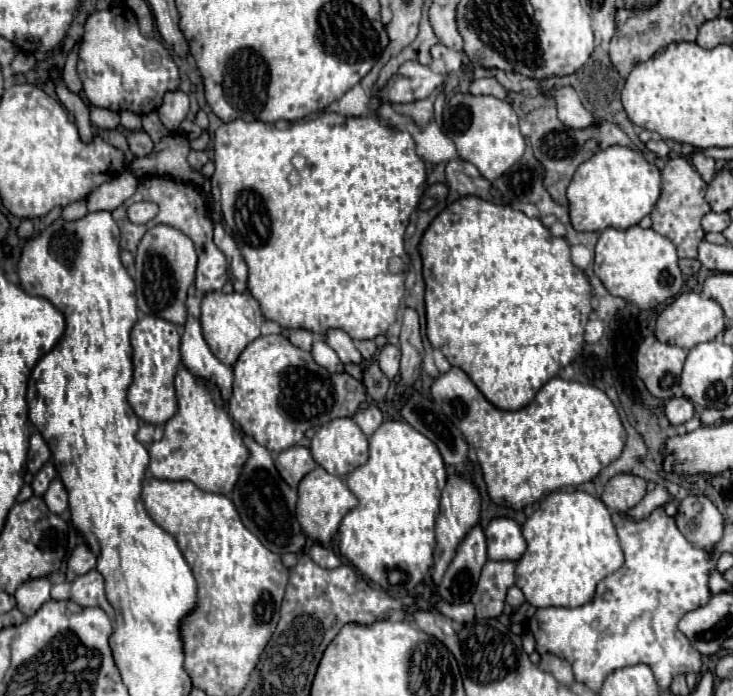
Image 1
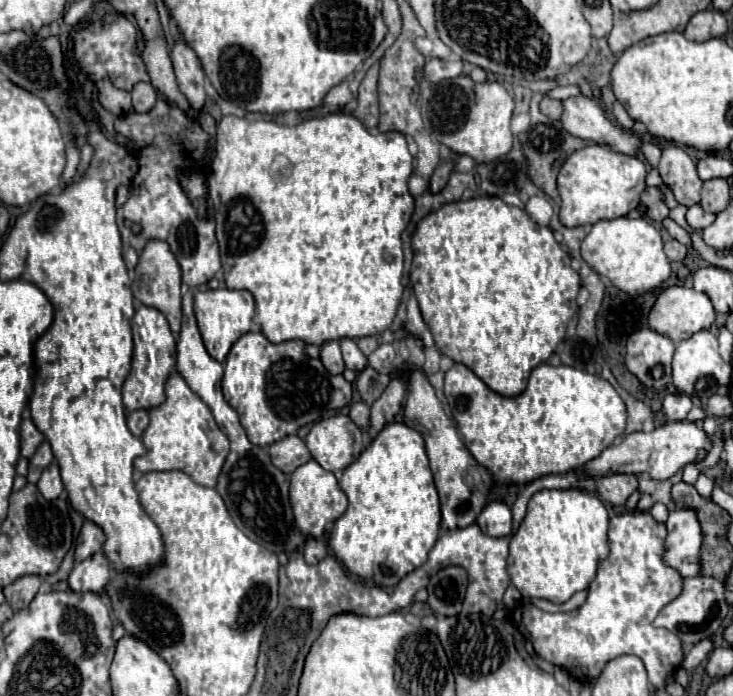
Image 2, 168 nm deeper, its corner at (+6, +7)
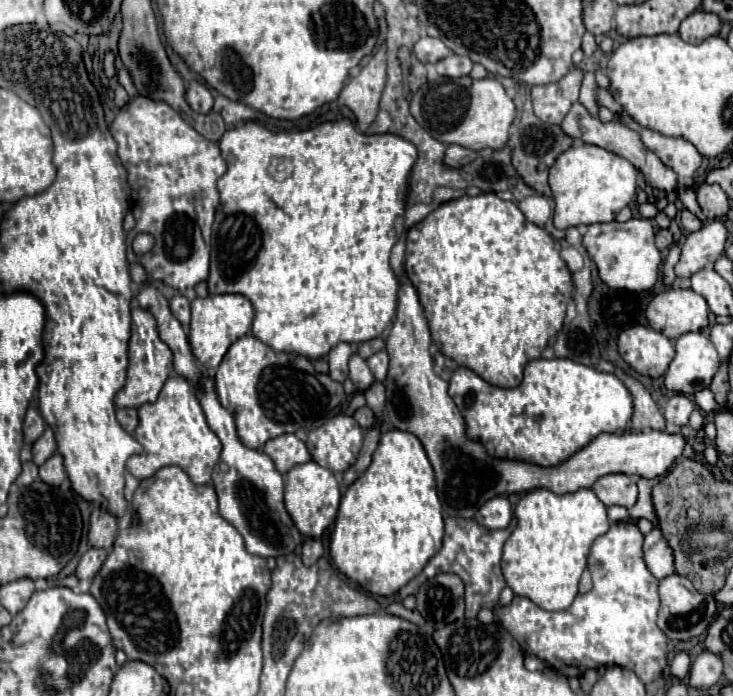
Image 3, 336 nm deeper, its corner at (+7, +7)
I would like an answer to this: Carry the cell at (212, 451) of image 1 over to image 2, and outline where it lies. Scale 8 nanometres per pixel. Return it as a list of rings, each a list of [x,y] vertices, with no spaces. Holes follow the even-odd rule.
[[[177,372],[169,376],[165,384],[165,396],[165,402],[149,412],[151,424],[143,432],[143,444],[147,448],[147,454],[137,458],[133,466],[141,472],[181,470],[189,474],[197,484],[213,488],[229,454],[229,438],[215,424],[211,410]]]

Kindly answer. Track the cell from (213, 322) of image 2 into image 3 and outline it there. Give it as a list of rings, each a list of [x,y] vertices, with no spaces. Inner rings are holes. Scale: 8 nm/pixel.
[[[218,294],[218,296],[194,298],[190,310],[192,310],[192,320],[190,320],[188,342],[192,354],[204,370],[216,370],[230,344],[248,334],[254,320],[254,308],[250,300],[240,294]]]

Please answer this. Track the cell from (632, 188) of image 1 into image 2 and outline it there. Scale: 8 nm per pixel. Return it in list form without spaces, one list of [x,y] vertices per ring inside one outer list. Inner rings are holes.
[[[589,144],[581,150],[575,150],[557,176],[557,188],[561,196],[561,224],[567,228],[575,228],[595,224],[597,220],[627,216],[641,202],[645,178],[647,164],[641,156],[621,154],[605,144]]]

